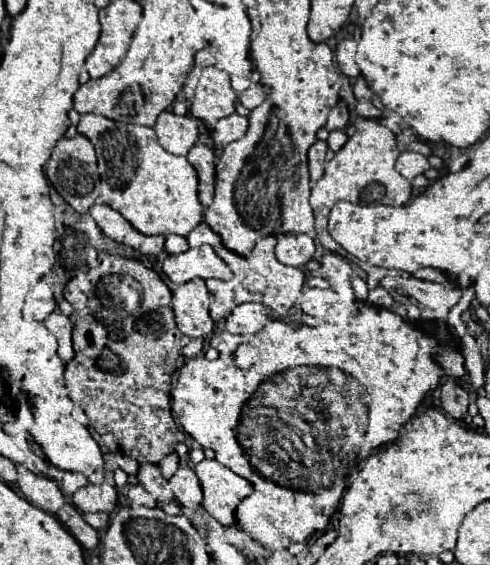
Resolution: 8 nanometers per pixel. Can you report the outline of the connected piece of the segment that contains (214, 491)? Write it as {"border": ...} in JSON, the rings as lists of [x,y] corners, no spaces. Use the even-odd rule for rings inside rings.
{"border":[[[203,459],[193,467],[193,471],[203,491],[201,507],[205,515],[219,521],[221,525],[231,525],[233,509],[241,503],[245,495],[249,495],[251,485],[243,477],[237,477],[229,469],[215,463],[213,459]]]}

